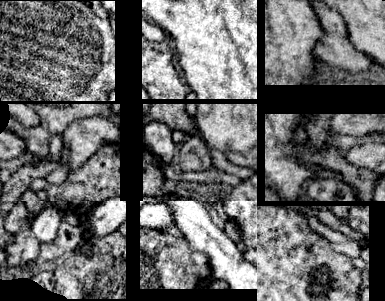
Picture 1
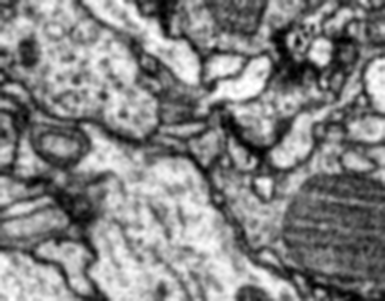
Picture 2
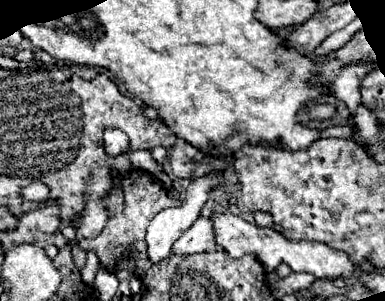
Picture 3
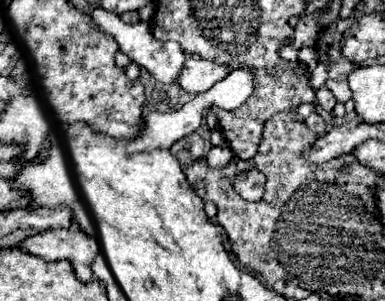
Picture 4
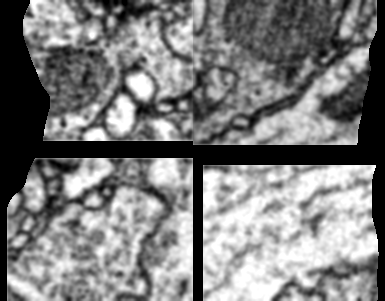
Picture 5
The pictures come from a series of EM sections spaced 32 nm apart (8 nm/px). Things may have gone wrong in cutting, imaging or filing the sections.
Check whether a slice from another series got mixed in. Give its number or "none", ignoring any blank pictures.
none

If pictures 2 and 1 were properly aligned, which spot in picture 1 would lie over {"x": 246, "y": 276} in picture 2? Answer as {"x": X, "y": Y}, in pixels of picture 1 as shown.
{"x": 175, "y": 15}

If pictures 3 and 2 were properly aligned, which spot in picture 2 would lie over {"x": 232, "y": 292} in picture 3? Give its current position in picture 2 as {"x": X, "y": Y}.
{"x": 201, "y": 4}

